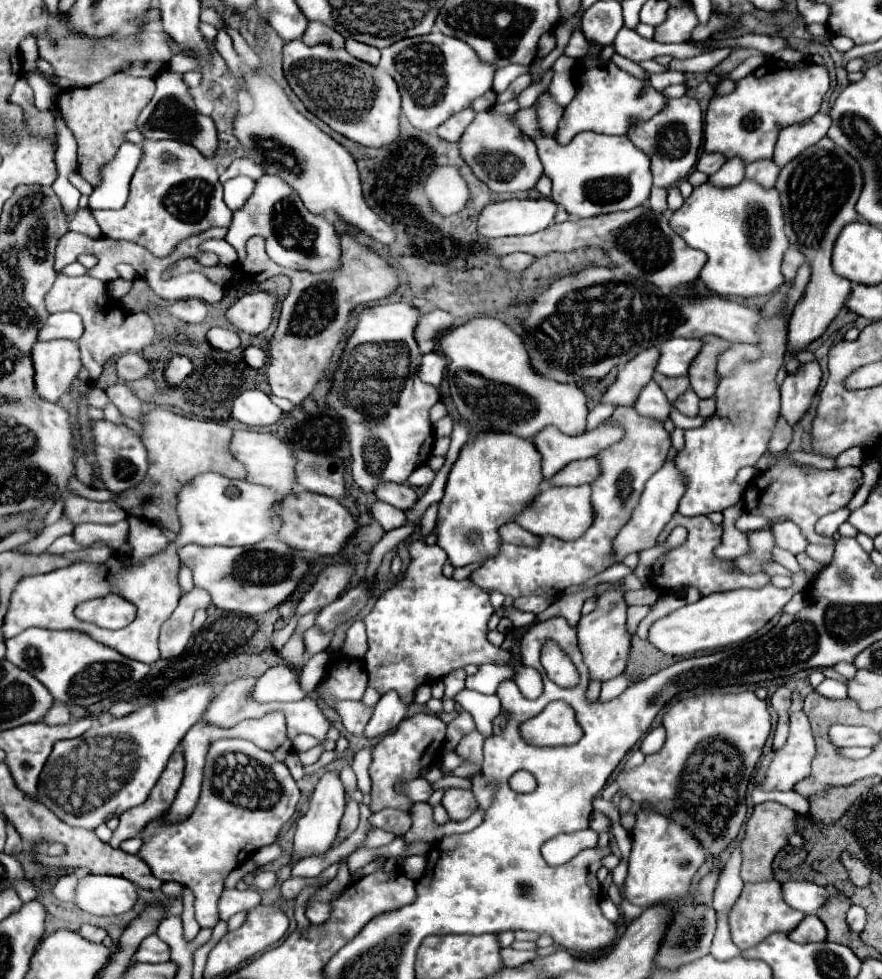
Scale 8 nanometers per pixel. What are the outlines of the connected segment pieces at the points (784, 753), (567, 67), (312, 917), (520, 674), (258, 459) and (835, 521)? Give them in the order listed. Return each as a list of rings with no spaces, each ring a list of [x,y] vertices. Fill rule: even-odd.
[[[795,711],[791,713],[791,729],[789,729],[789,739],[785,743],[783,749],[779,749],[765,773],[763,783],[777,783],[777,791],[791,791],[795,787],[795,783],[807,779],[811,775],[811,759],[815,755],[815,741],[813,741],[813,733],[809,727],[809,721],[805,717],[803,711]]]
[[[563,54],[552,66],[554,75],[548,87],[548,91],[561,107],[569,105],[569,101],[573,99],[573,95],[575,95],[577,91],[577,87],[575,87],[572,78],[575,63],[577,63],[575,59],[571,59],[571,57]]]
[[[343,857],[339,859],[339,871],[335,879],[327,883],[323,889],[317,889],[307,901],[307,919],[311,921],[311,925],[323,925],[329,919],[333,899],[337,899],[349,883],[351,883],[351,877],[347,867],[347,857]]]
[[[520,665],[517,667],[517,675],[514,681],[522,695],[527,699],[536,699],[543,692],[541,675],[535,669]]]
[[[233,431],[231,443],[229,443],[229,453],[233,455],[233,459],[237,459],[239,463],[245,465],[245,481],[255,483],[255,485],[263,485],[269,489],[275,489],[279,493],[289,493],[295,485],[295,457],[293,451],[289,449],[287,443],[283,443],[281,439],[277,439],[273,433],[259,433],[259,431]]]
[[[845,507],[845,509],[841,509],[841,511],[827,513],[827,515],[823,515],[823,517],[817,521],[817,525],[815,525],[815,531],[817,531],[819,535],[833,537],[833,535],[837,533],[839,525],[841,525],[841,523],[847,519],[847,515],[849,515],[849,509],[847,509],[847,507]]]

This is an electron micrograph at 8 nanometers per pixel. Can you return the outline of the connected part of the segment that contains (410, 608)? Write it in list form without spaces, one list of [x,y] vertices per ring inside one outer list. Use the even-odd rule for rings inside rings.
[[[421,539],[407,541],[411,563],[393,587],[385,589],[365,617],[369,651],[365,667],[369,685],[381,695],[395,689],[405,703],[427,681],[437,681],[455,669],[467,665],[501,663],[509,659],[509,651],[495,647],[487,639],[487,623],[493,615],[489,593],[471,579],[457,581],[443,575],[447,553],[439,545],[425,545]]]

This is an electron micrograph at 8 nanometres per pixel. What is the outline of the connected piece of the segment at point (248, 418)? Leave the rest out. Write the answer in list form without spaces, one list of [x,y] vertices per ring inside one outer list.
[[[259,389],[243,391],[235,401],[233,401],[233,411],[231,415],[251,427],[263,427],[263,425],[273,425],[279,421],[281,409]]]

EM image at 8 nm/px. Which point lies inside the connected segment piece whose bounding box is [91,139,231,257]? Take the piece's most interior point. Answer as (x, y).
(175, 192)

